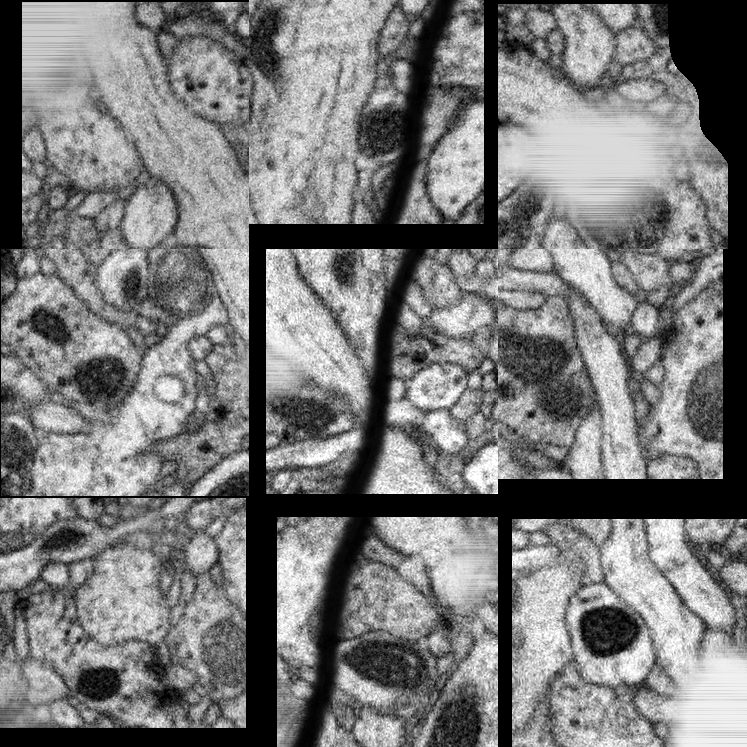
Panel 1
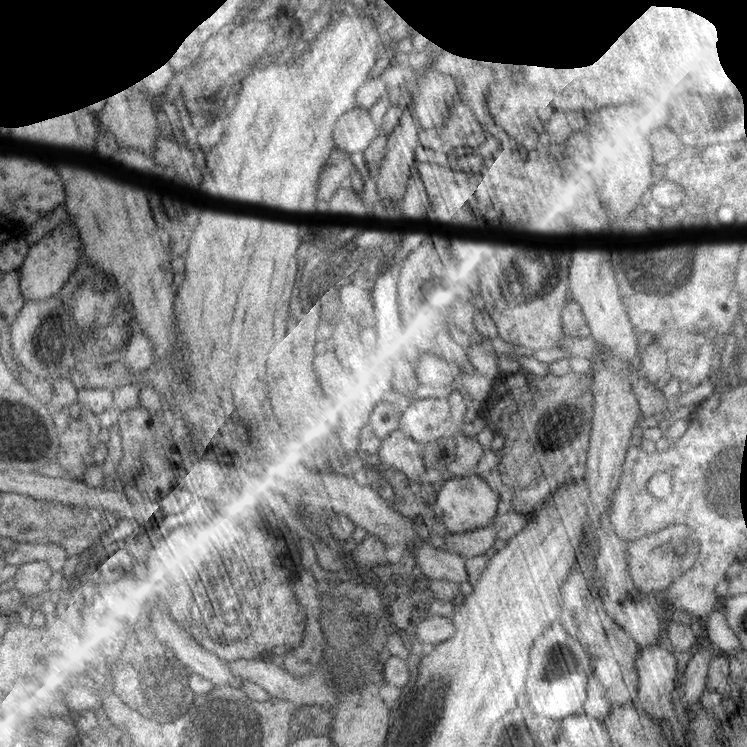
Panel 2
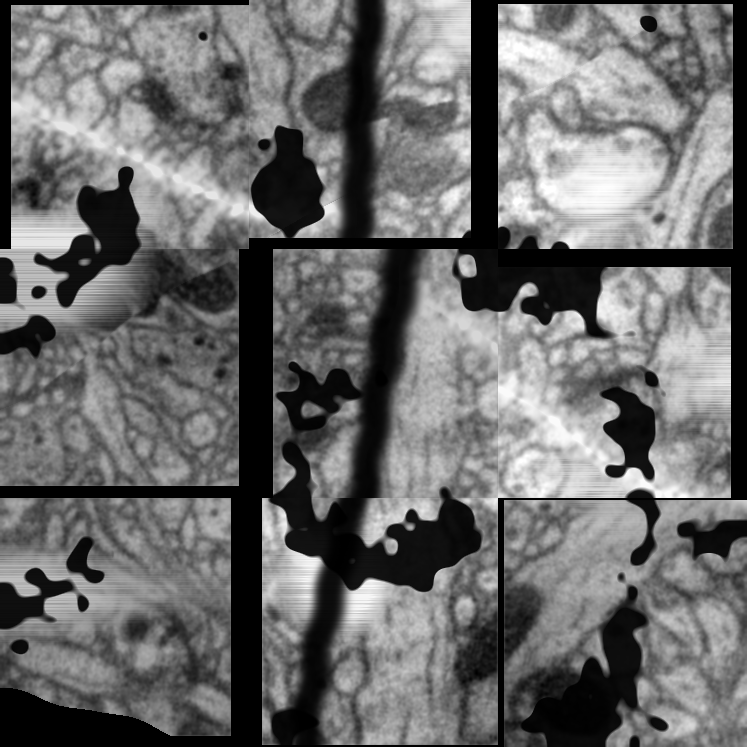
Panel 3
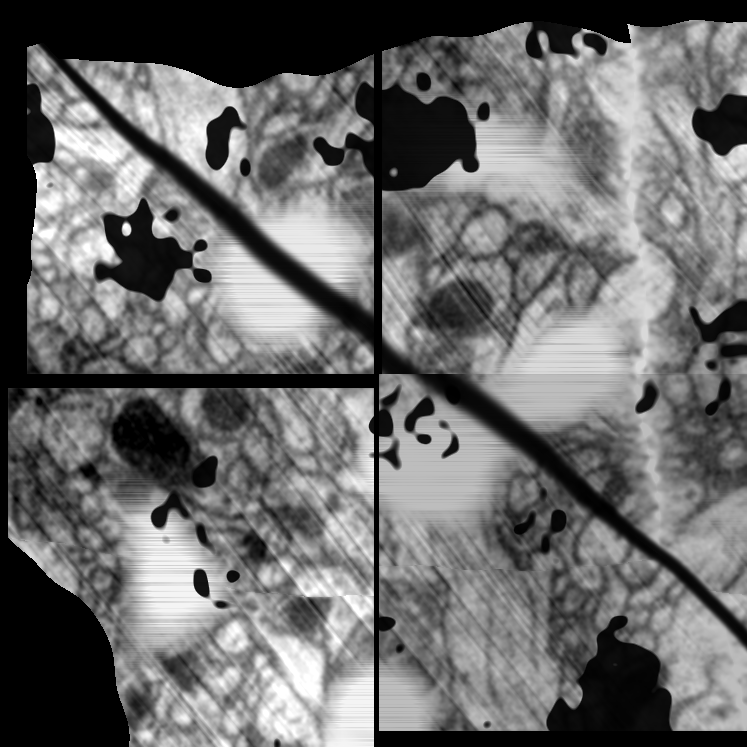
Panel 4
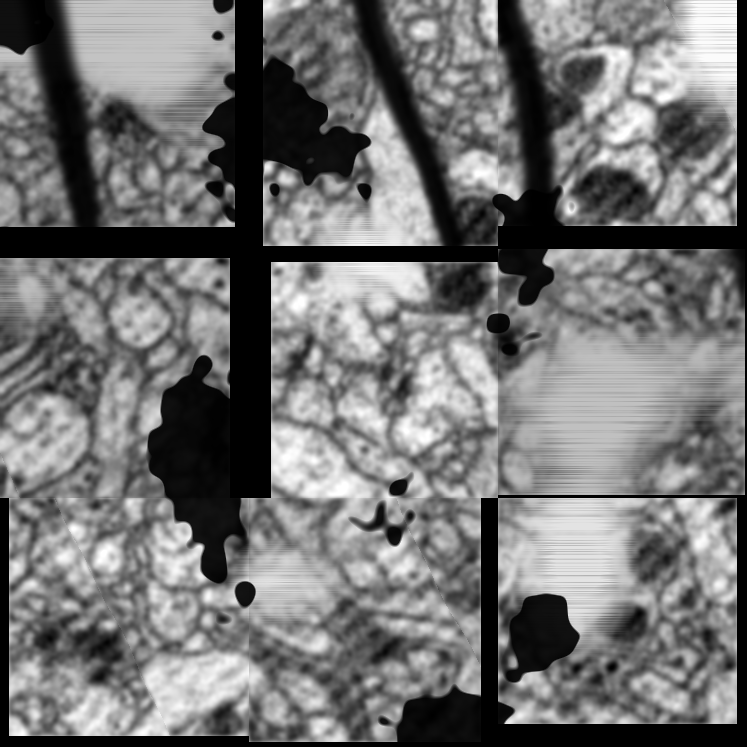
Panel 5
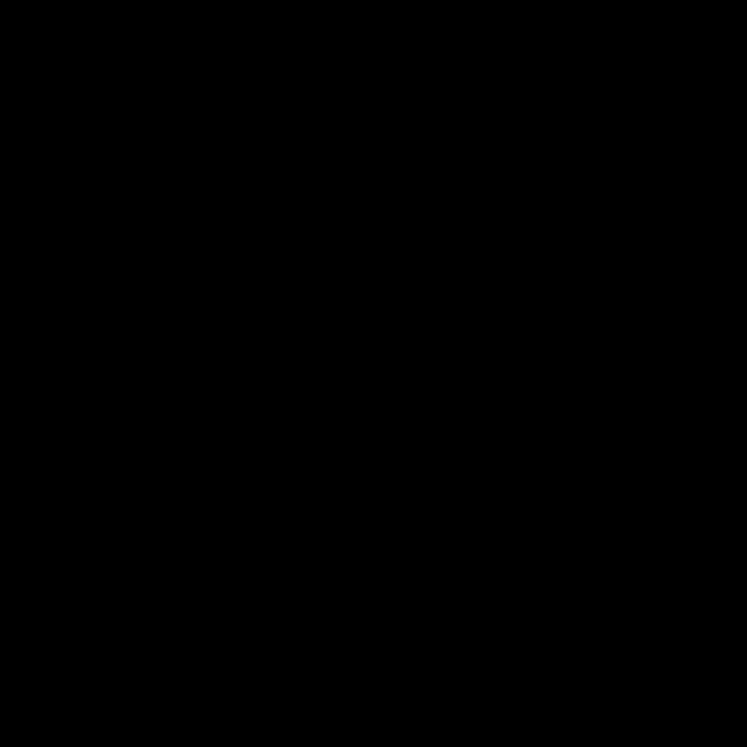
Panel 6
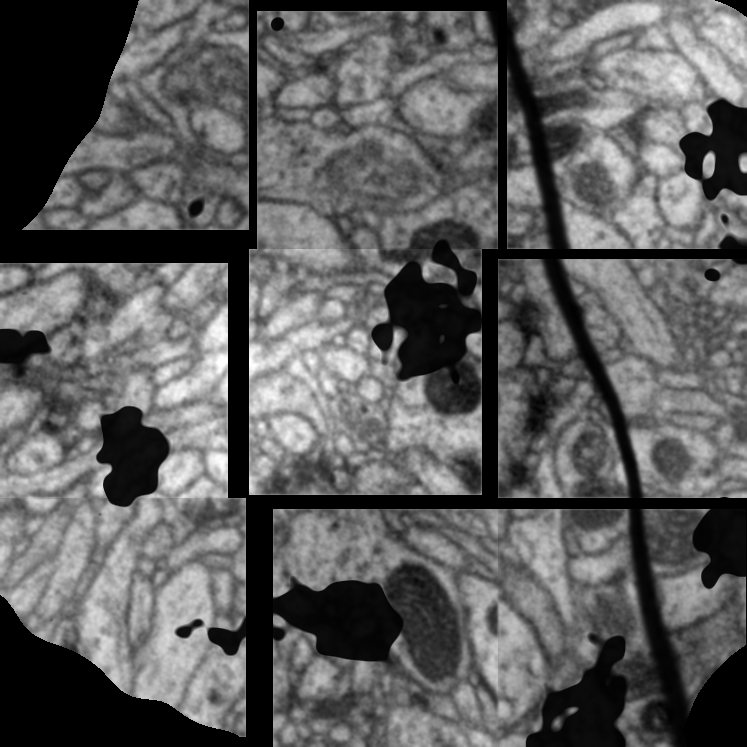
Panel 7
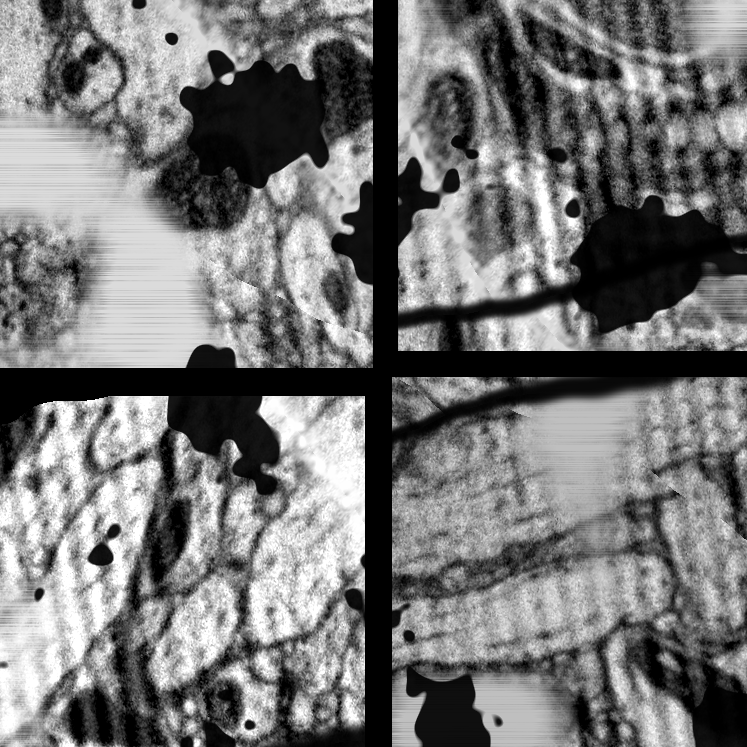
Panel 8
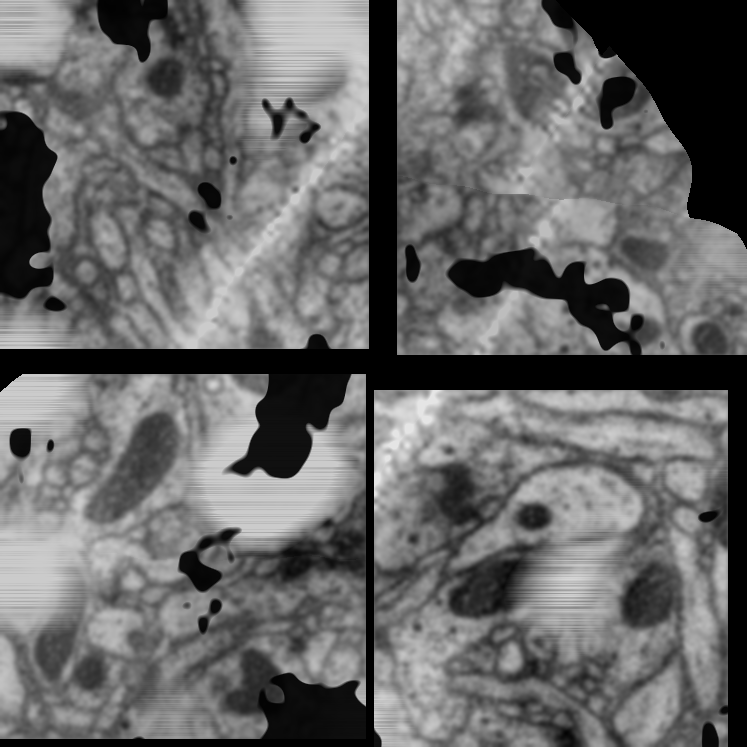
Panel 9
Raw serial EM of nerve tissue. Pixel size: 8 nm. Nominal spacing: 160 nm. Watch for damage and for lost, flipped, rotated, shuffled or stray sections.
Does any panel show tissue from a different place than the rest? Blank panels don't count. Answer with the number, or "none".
8

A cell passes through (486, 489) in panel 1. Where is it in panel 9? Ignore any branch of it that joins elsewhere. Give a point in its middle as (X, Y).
(339, 208)

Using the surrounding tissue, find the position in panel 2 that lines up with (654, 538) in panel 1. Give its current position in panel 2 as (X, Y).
(615, 572)

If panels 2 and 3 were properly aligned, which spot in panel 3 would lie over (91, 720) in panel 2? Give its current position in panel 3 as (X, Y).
(184, 620)

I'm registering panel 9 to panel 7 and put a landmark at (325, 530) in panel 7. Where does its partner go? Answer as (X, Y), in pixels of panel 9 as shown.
(403, 661)

